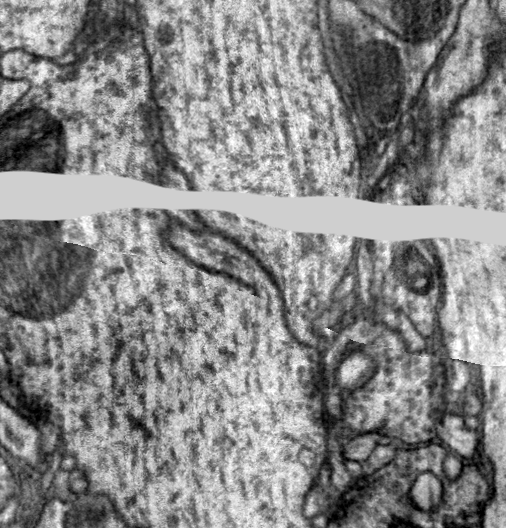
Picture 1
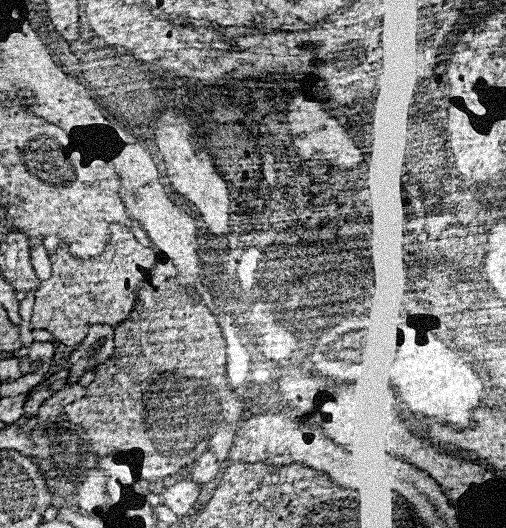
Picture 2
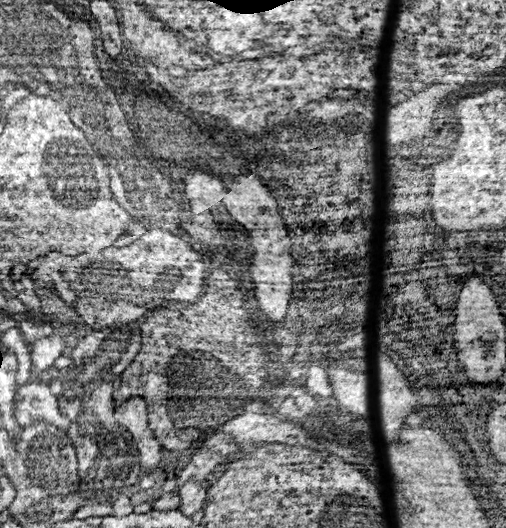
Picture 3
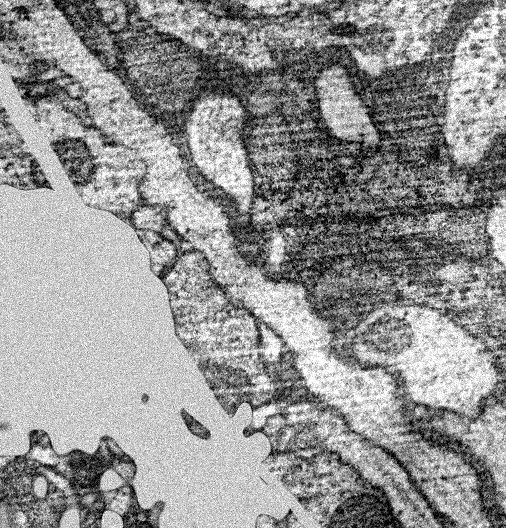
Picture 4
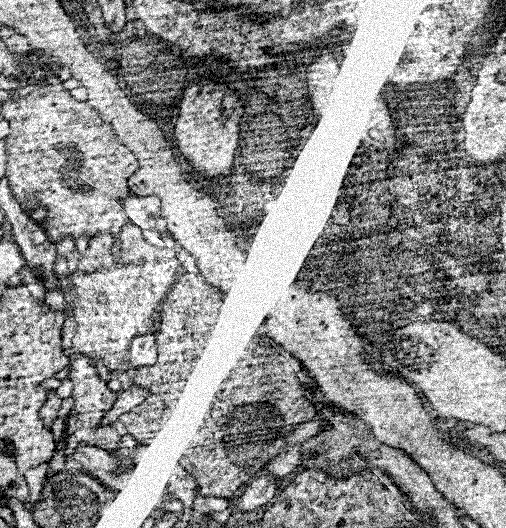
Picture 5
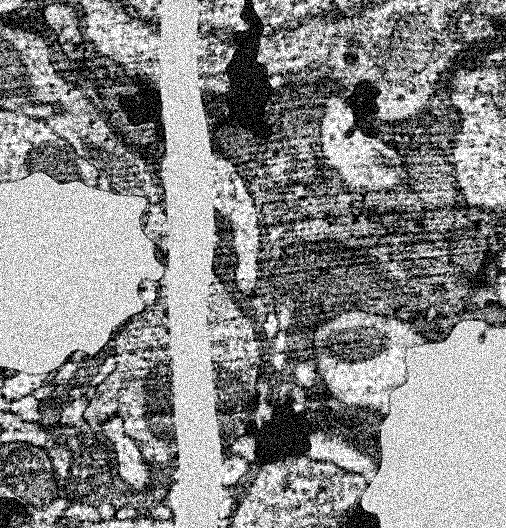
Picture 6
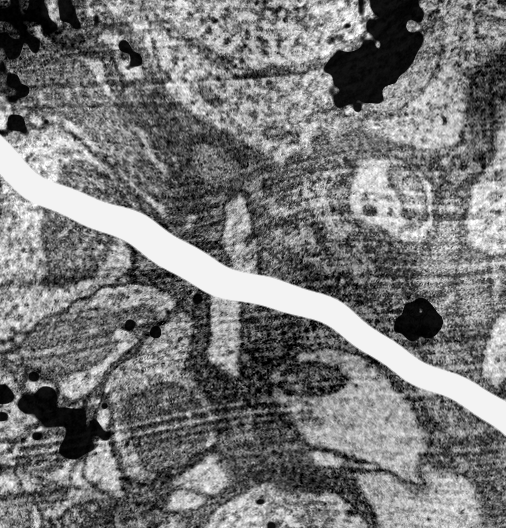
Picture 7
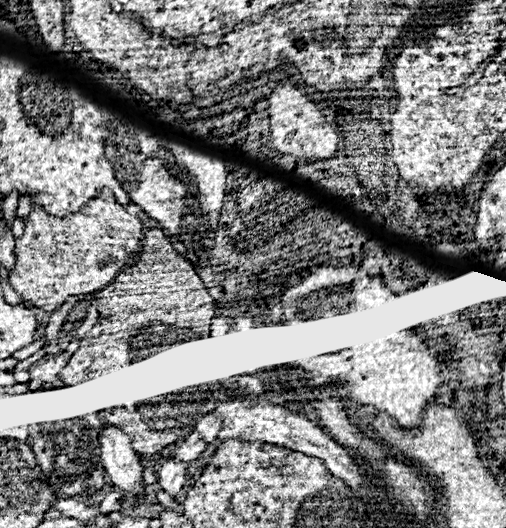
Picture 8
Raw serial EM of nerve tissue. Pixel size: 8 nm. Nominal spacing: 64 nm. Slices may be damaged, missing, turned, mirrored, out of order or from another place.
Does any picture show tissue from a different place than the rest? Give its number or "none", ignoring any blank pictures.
1

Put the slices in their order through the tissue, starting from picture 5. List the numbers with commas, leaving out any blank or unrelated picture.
5, 4, 2, 8, 6, 3, 7

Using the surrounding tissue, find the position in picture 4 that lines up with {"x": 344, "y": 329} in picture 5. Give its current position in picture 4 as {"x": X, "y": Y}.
{"x": 322, "y": 313}

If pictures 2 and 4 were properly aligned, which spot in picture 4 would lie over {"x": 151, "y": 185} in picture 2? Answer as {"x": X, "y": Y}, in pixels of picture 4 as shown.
{"x": 175, "y": 181}

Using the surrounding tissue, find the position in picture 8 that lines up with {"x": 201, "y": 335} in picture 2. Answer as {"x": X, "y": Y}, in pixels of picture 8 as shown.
{"x": 188, "y": 295}

